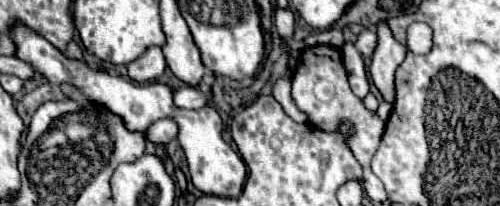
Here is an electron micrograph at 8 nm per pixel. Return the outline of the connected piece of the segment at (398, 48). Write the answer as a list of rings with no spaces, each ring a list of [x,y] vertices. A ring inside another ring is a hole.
[[[385,20],[379,22],[377,24],[377,48],[371,56],[369,72],[371,72],[373,84],[379,88],[379,92],[383,94],[387,102],[395,100],[393,76],[395,76],[397,66],[403,62],[405,54],[407,54],[407,48],[393,38],[387,22]]]

